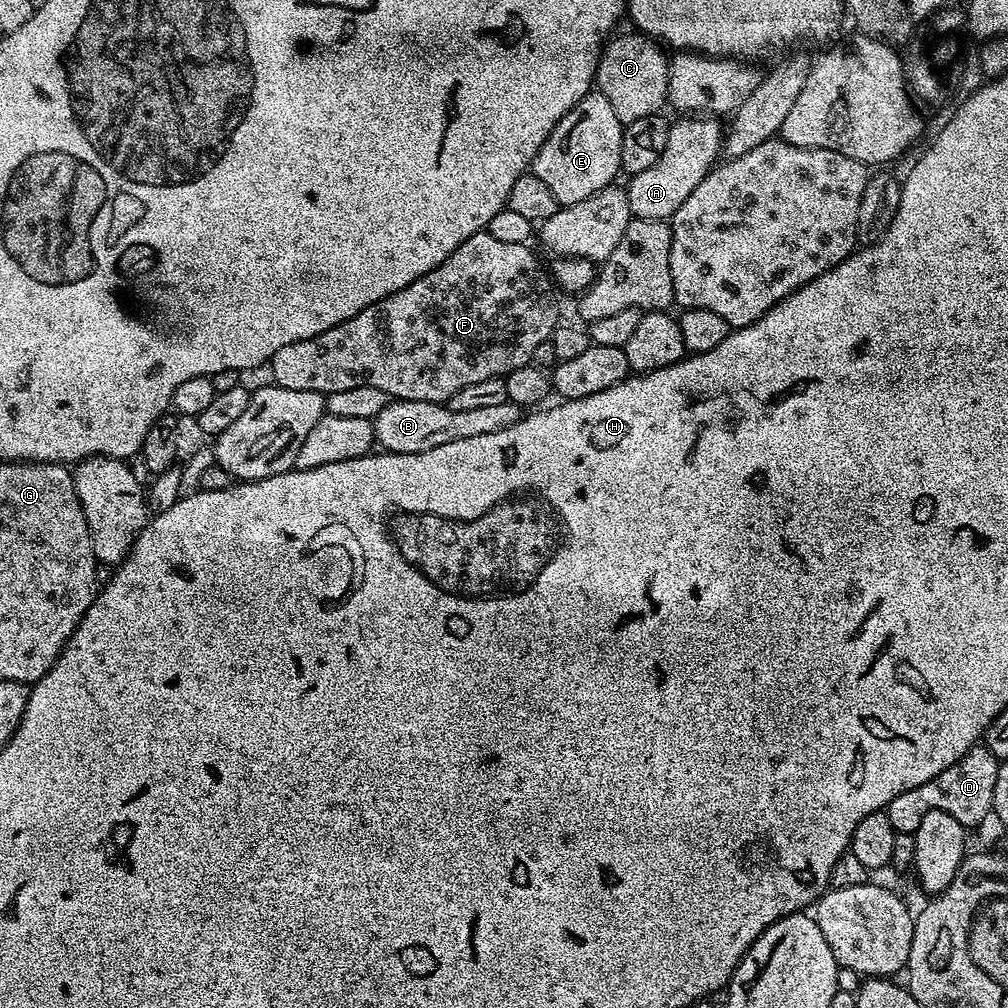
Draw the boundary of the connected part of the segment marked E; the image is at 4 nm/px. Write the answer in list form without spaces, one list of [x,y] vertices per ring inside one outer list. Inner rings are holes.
[[[595,90],[588,92],[562,117],[558,126],[550,130],[550,138],[542,142],[542,150],[538,150],[530,171],[538,178],[542,178],[543,184],[550,189],[550,194],[554,194],[554,198],[561,206],[586,202],[586,198],[598,194],[598,190],[613,187],[615,180],[612,179],[618,174],[621,175],[623,133],[624,125],[620,123],[618,114],[614,114],[610,102],[606,102],[606,98],[602,98],[600,92]]]

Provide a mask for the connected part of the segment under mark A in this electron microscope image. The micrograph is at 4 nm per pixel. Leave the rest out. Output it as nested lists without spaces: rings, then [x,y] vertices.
[[[692,114],[687,118],[680,118],[668,129],[666,150],[642,174],[631,177],[626,187],[630,198],[630,210],[635,219],[650,218],[651,220],[671,221],[672,216],[690,198],[694,186],[702,182],[709,172],[716,167],[718,157],[722,152],[722,124],[716,118],[705,118],[700,114]]]

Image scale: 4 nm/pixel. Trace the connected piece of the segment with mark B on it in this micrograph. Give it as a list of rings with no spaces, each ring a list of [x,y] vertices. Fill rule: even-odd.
[[[393,400],[372,420],[372,429],[376,435],[375,443],[383,451],[398,454],[418,454],[426,450],[434,450],[434,446],[446,446],[446,442],[458,442],[458,438],[478,438],[478,434],[494,434],[494,430],[506,430],[506,426],[514,426],[522,415],[522,409],[511,402],[502,406],[485,406],[475,410],[450,410],[447,403],[418,402],[417,400]]]

